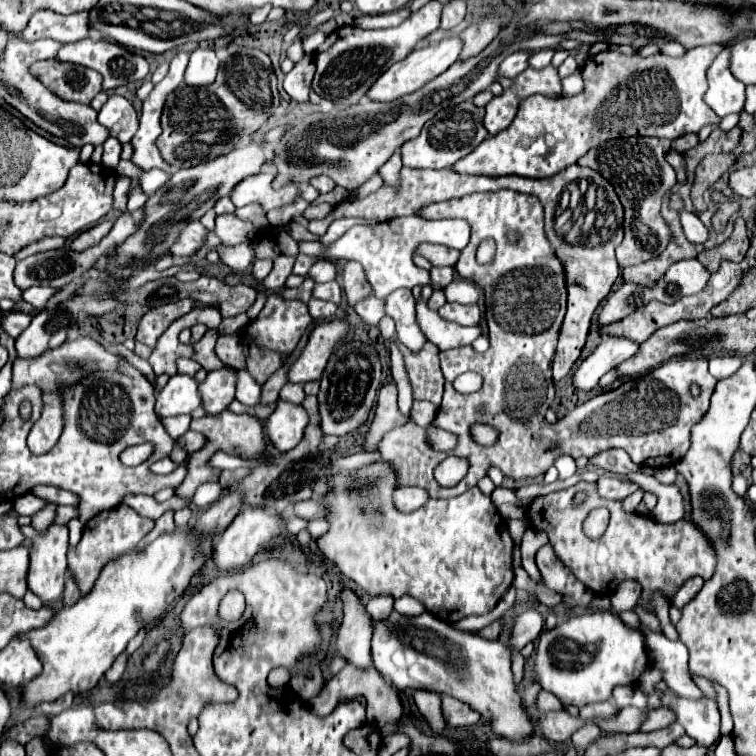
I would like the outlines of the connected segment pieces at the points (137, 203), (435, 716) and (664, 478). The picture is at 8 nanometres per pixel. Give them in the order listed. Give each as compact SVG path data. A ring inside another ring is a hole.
M136 185L136 189L132 189L130 195L128 195L128 211L140 209L146 199L148 199L148 197L144 197L144 193L140 193L140 185Z
M422 689L414 691L412 695L414 695L414 701L416 701L420 713L428 719L432 731L434 733L442 733L444 727L446 727L446 723L442 719L442 711L440 711L440 701L442 701L440 695L436 695L432 691L422 691Z
M670 465L670 467L660 467L658 471L656 471L656 479L660 481L660 483L666 483L666 485L670 485L670 483L674 483L674 479L676 479L676 469Z

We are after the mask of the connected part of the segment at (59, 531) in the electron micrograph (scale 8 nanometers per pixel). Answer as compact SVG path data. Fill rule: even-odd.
M32 525L20 526L24 537L30 541L30 567L28 567L28 589L36 593L44 605L60 599L64 591L66 575L66 551L68 551L68 529L66 525L50 525L46 531L38 531Z

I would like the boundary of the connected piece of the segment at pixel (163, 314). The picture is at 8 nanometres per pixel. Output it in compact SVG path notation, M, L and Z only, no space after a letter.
M180 299L156 309L150 309L138 323L138 333L136 333L136 341L148 345L150 349L156 347L158 337L170 327L170 323L182 315L186 315L188 311L194 309L194 301L192 299Z

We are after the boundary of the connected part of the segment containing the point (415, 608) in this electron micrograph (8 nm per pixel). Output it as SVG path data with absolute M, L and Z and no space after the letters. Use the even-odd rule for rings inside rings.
M408 595L396 599L394 609L396 609L398 613L404 613L406 617L416 617L416 615L424 613L424 607L420 605L420 601L416 601L414 597L408 597Z

